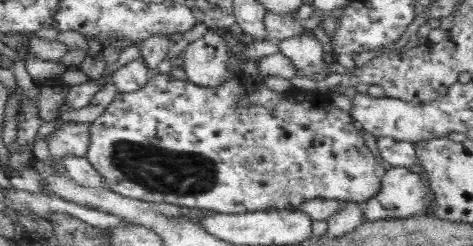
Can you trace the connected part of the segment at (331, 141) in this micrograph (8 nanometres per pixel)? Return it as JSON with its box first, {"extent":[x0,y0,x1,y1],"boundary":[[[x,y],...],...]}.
{"extent":[88,31,386,214],"boundary":[[[226,31],[225,34],[231,43],[228,63],[229,84],[220,88],[202,88],[189,81],[177,79],[170,73],[159,73],[157,76],[148,79],[148,84],[141,91],[128,94],[117,93],[103,113],[89,124],[90,146],[88,157],[94,167],[109,179],[109,183],[113,185],[111,190],[131,198],[150,202],[153,205],[160,202],[169,202],[179,205],[186,211],[187,208],[197,208],[197,210],[206,208],[213,210],[215,213],[223,214],[241,214],[270,209],[297,210],[299,209],[299,203],[308,198],[347,199],[369,203],[373,196],[377,196],[381,192],[382,178],[386,170],[383,164],[375,158],[373,150],[369,148],[365,129],[357,128],[356,120],[352,114],[343,110],[343,108],[339,108],[339,106],[335,106],[326,93],[322,93],[322,100],[318,100],[315,92],[303,92],[303,90],[291,88],[291,94],[289,92],[278,94],[267,89],[263,83],[265,78],[256,71],[258,59],[253,59],[246,65],[234,61],[235,47],[233,45],[237,40],[235,40],[235,36],[231,36],[229,31]]]}

